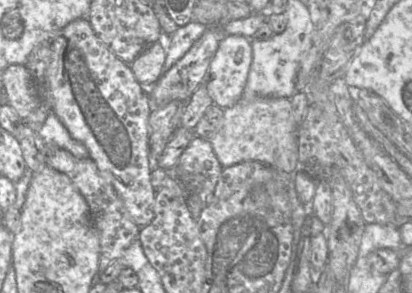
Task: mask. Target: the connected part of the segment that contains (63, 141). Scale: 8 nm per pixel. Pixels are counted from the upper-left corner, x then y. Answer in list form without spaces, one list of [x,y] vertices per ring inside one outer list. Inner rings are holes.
[[[53,112],[49,113],[44,123],[38,127],[38,132],[48,147],[65,149],[77,158],[89,157],[89,152],[85,145],[70,135]]]

